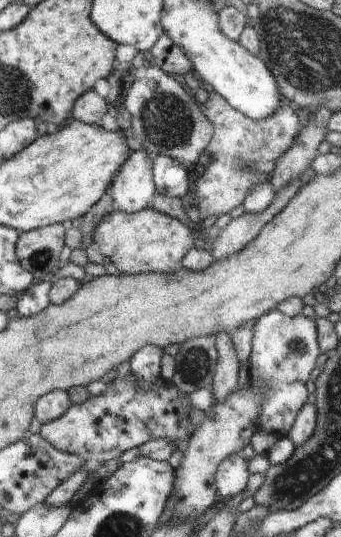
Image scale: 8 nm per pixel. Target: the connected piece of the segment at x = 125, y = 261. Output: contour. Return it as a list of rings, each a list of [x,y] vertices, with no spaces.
[[[151,208],[143,209],[139,213],[123,213],[115,209],[95,227],[93,242],[99,247],[99,252],[110,259],[121,274],[171,275],[182,269],[183,257],[194,249],[192,231],[184,224]]]

